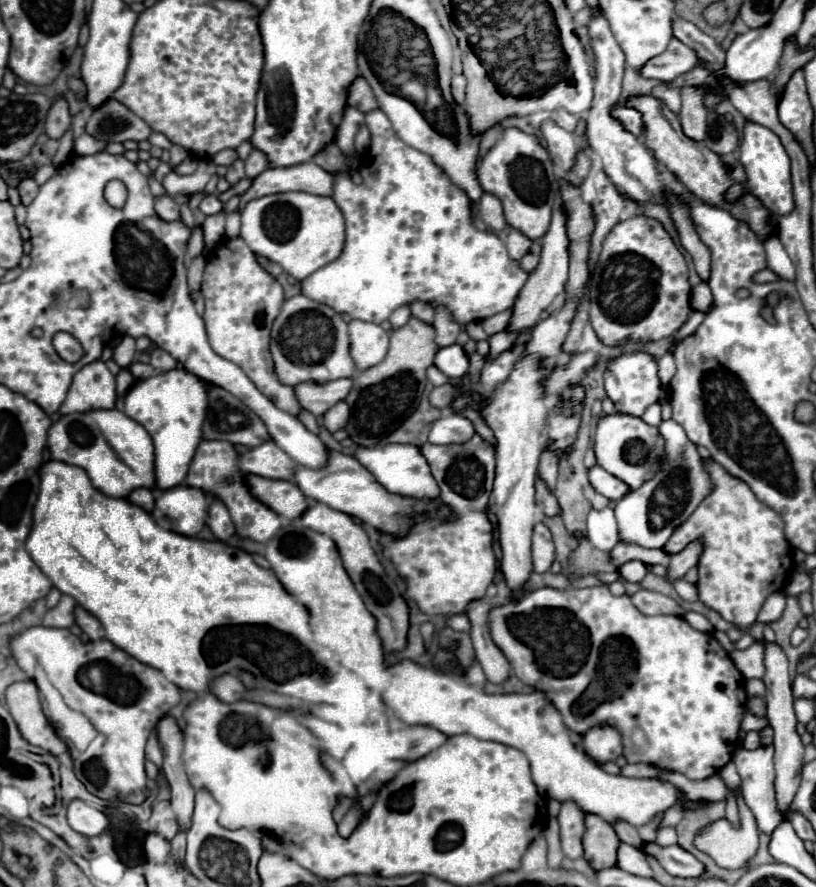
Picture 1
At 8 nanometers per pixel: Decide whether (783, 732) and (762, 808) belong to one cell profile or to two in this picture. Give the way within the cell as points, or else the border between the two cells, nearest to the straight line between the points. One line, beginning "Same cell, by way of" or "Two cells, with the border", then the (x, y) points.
Two cells, with the border (768, 725), (773, 731), (772, 745), (774, 746), (773, 764), (775, 767), (776, 797), (779, 810), (782, 810), (783, 814), (788, 816)

